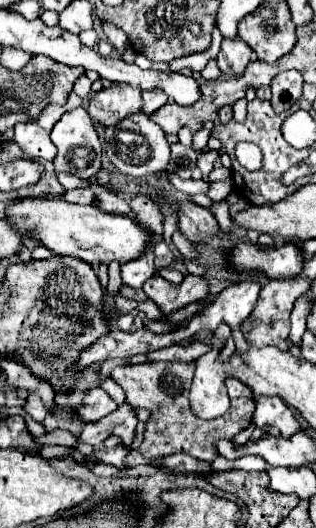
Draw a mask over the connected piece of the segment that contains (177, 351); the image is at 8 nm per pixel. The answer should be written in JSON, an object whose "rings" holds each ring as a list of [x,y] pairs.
{"rings":[[[193,341],[187,345],[171,345],[171,347],[149,353],[149,361],[185,361],[187,363],[187,361],[199,359],[211,349],[213,349],[211,343],[201,343],[201,341]]]}

